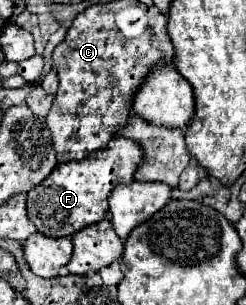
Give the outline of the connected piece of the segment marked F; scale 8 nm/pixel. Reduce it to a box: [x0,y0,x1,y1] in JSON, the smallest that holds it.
[28,137,142,237]

